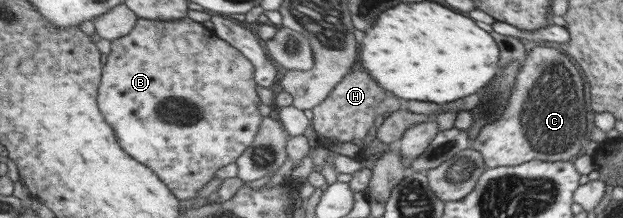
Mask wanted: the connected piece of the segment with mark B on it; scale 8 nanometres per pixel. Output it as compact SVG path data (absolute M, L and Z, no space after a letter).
M139 18L137 27L128 36L113 41L112 51L108 54L106 67L104 67L101 88L99 88L99 104L107 121L114 124L114 128L118 130L118 140L122 140L122 148L126 148L126 152L130 152L130 156L134 156L136 160L142 160L142 164L150 164L150 168L158 172L158 176L169 185L178 199L187 200L196 198L198 190L212 180L213 174L216 174L220 168L236 162L254 142L254 136L263 119L262 100L255 88L254 64L240 50L224 42L220 36L216 36L200 22L194 22L190 18L174 20L174 22Z

